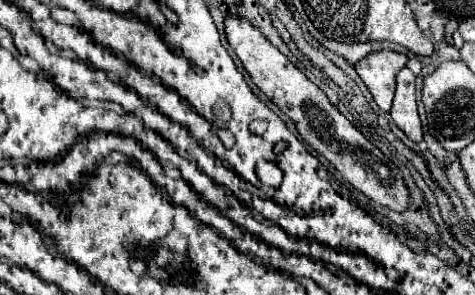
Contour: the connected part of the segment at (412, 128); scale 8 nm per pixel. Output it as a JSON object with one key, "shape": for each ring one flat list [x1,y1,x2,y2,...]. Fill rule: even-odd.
{"shape":[[403,68,397,74,397,90,391,108,393,122,413,140,423,140,423,128,417,114,417,96,415,96,415,74,409,68]]}

